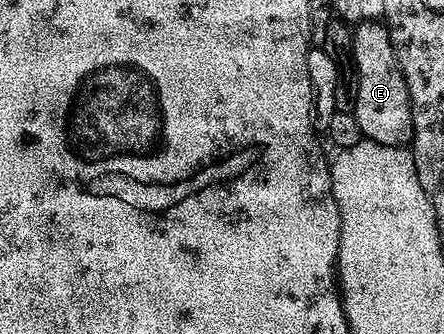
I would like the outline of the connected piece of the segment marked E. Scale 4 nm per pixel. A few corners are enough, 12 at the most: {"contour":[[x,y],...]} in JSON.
{"contour":[[383,21],[355,23],[363,137],[412,141],[406,80]]}

